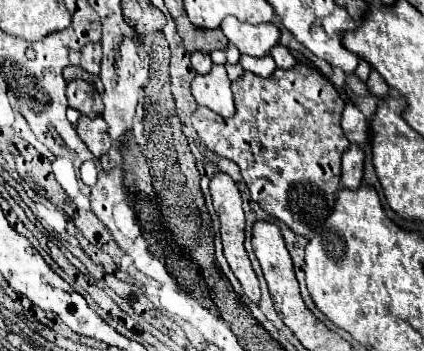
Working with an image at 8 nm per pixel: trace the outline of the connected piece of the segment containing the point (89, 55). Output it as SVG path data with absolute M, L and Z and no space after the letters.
M86 43L86 47L82 47L80 65L88 73L92 73L92 75L100 73L100 59L102 59L102 47L100 47L100 43Z

